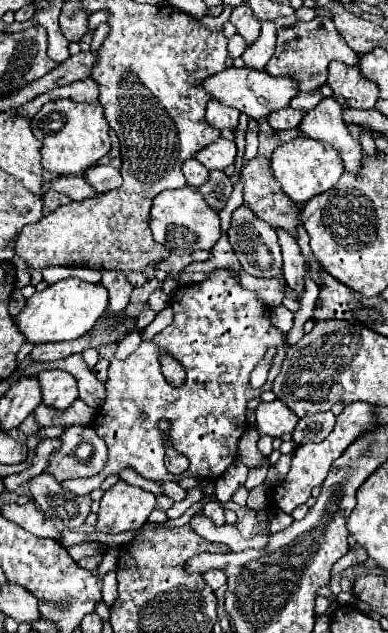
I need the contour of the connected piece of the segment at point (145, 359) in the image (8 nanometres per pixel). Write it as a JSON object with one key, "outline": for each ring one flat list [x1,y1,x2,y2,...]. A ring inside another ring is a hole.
{"outline":[[213,270,199,284,179,286,171,294,171,306,173,322,157,334,155,340,141,342,127,360,111,360,107,400,99,408,93,426,109,448,107,466,99,476,65,480,65,490,91,494,107,476,119,474,125,468,131,468,143,478,155,482,179,482,187,476,217,480,237,458,239,436,247,430,247,402,261,396,261,392,271,390,285,360,285,334,271,324,269,306,265,306,257,292,243,288,233,270],[269,346,277,348,273,368,265,386,253,390,249,374],[159,350,167,350,183,364,187,372,183,386,173,388,167,384,159,370],[159,420,171,422,171,444,191,462,185,474,173,476,163,464,165,434,157,426]]}

